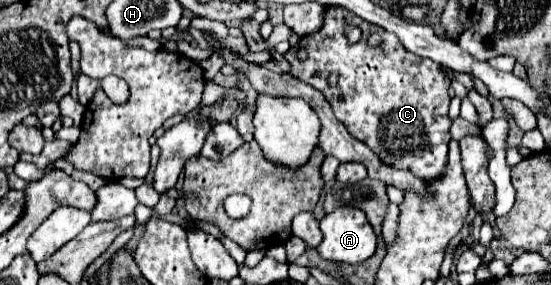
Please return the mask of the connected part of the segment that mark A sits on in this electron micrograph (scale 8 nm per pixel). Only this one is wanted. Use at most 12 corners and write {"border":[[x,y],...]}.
{"border":[[357,207],[321,219],[319,255],[363,263],[375,253],[375,233]]}

